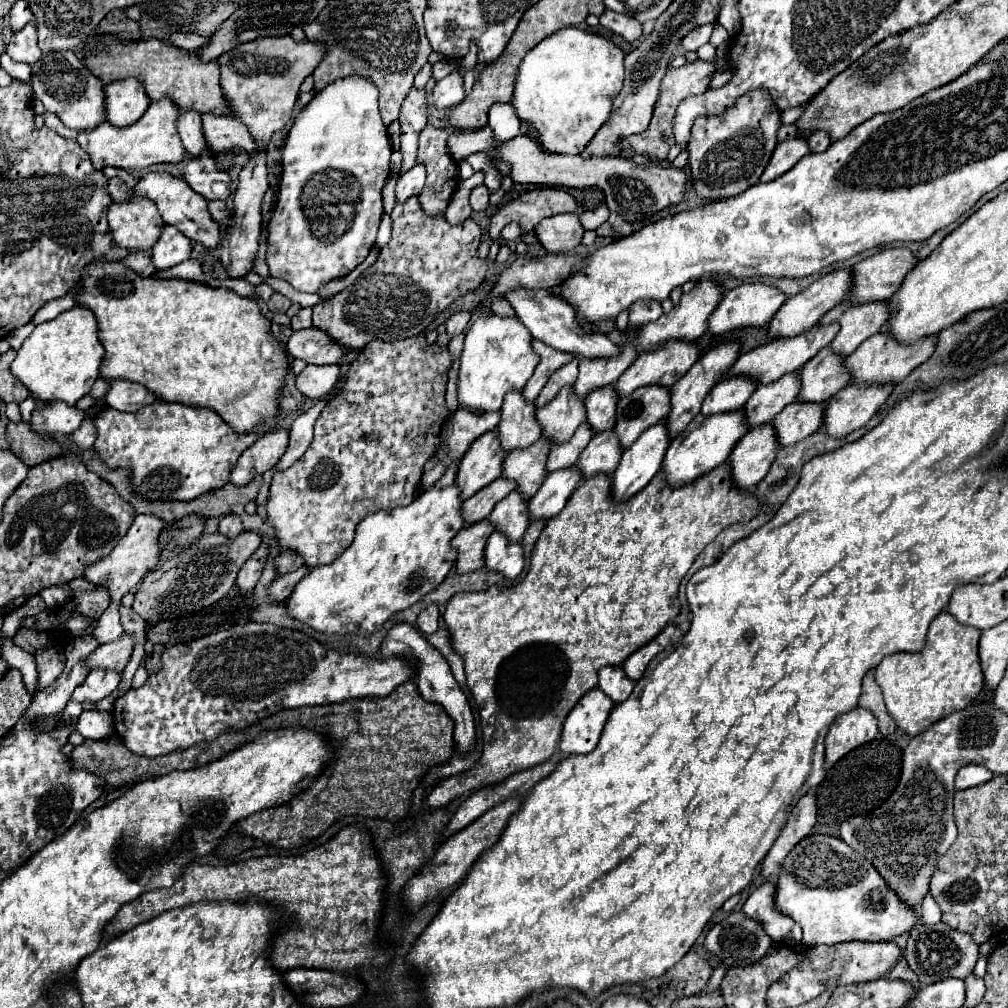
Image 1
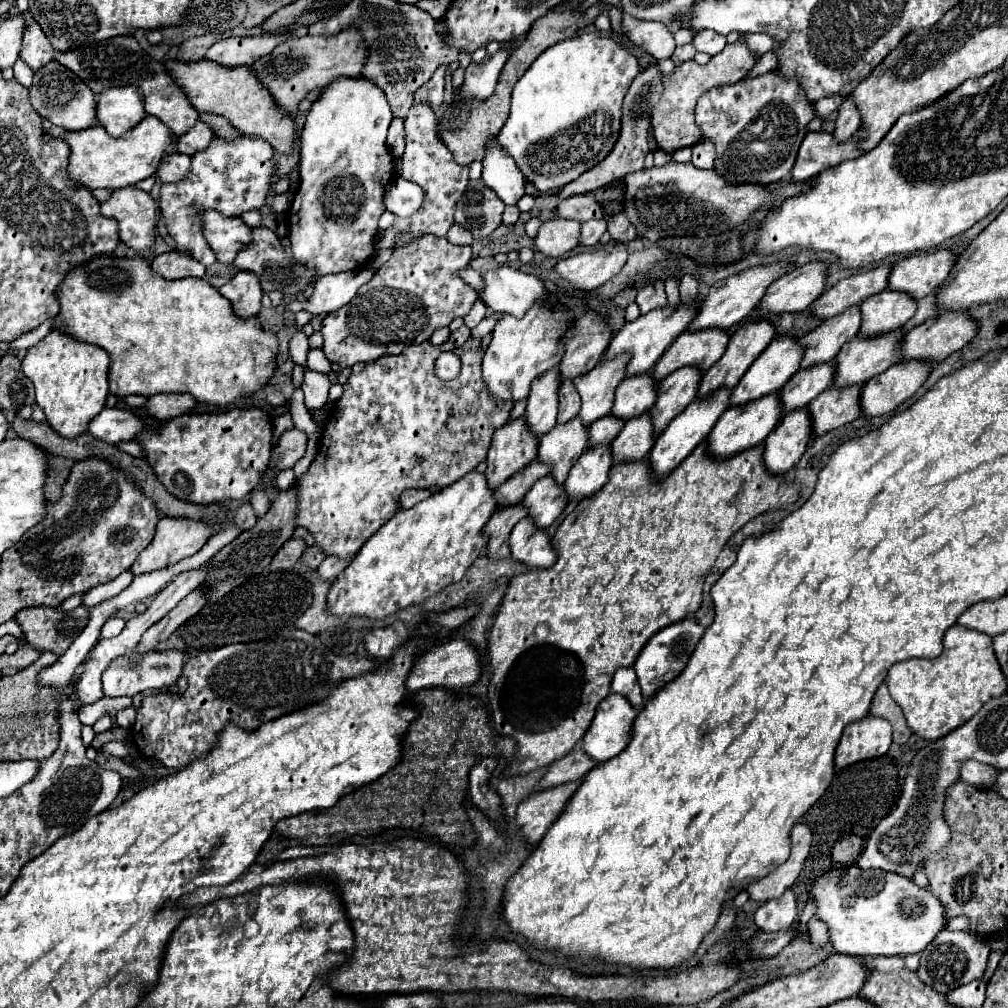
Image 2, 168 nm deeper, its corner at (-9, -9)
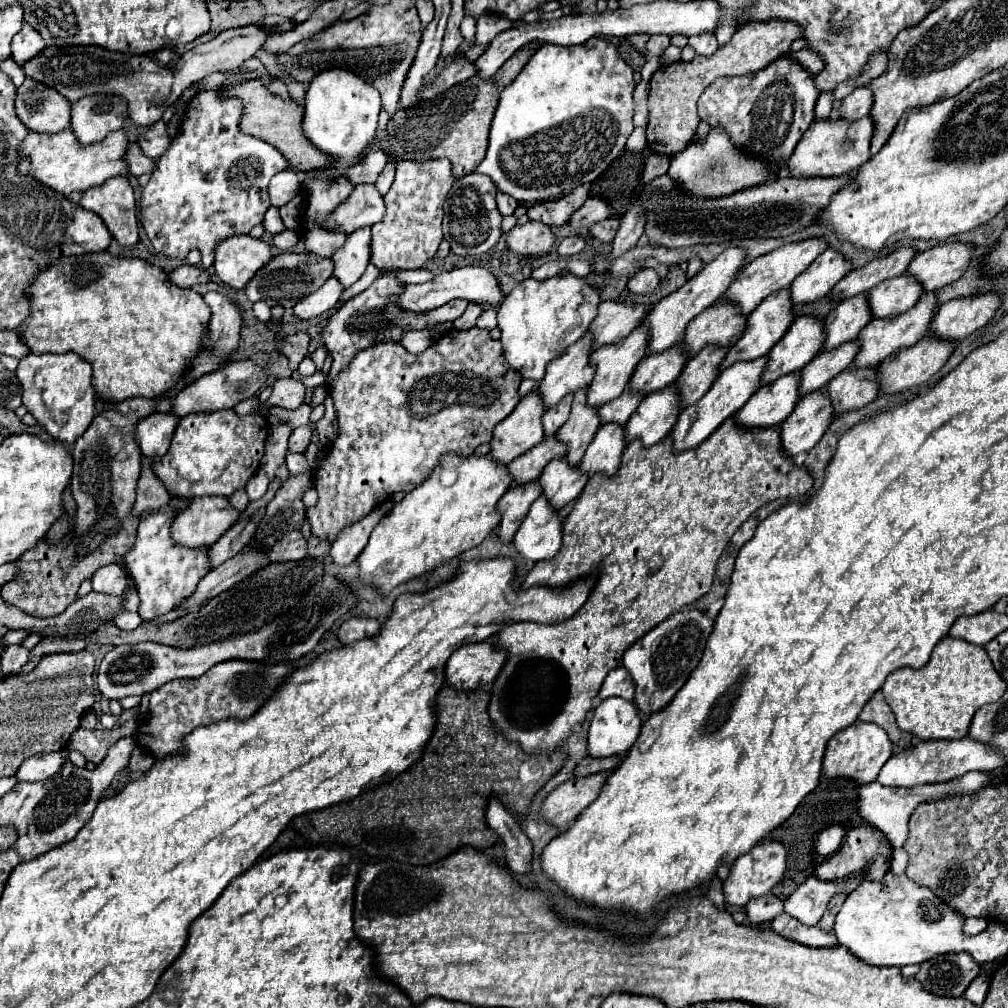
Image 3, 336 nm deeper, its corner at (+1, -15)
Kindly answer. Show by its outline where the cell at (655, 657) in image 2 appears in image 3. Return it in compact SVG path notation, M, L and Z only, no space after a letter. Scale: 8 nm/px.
M683 609L661 621L639 641L635 641L623 655L623 667L633 675L635 681L635 705L641 713L653 715L661 711L675 693L685 685L691 671L701 661L707 647L707 639L713 631L713 619L701 609Z

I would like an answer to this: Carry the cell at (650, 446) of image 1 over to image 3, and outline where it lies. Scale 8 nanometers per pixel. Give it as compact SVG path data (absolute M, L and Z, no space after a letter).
M757 357L753 361L741 361L741 363L733 363L731 367L727 367L725 371L721 371L721 375L717 377L717 381L711 385L711 389L691 407L685 407L675 423L675 427L671 429L671 439L673 439L673 449L675 451L683 451L683 449L693 449L695 445L699 445L701 441L705 441L727 417L735 415L751 397L753 393L757 393L757 389L761 387L761 375L767 367L769 357Z

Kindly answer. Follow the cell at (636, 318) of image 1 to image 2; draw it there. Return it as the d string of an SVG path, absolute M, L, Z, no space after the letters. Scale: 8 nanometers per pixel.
M645 285L637 291L635 303L639 305L641 313L649 313L653 309L667 307L667 297L663 291L663 285Z

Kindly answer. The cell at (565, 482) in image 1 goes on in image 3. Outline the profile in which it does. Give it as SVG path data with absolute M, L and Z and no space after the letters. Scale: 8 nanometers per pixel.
M605 423L597 431L593 443L587 447L579 469L591 473L605 473L615 475L621 467L621 455L627 447L625 439L625 425L619 423Z

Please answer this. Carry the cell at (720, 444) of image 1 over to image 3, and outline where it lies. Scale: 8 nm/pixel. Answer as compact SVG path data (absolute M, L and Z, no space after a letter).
M799 373L783 375L775 383L763 385L739 413L735 413L737 425L751 427L773 427L787 419L799 399Z

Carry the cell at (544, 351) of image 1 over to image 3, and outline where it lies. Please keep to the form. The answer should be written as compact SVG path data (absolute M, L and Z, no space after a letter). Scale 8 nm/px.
M603 301L589 329L595 337L593 349L605 343L619 343L621 339L625 339L635 327L641 325L649 309L651 305L645 305L645 303L627 305L627 303L617 303L617 301Z

